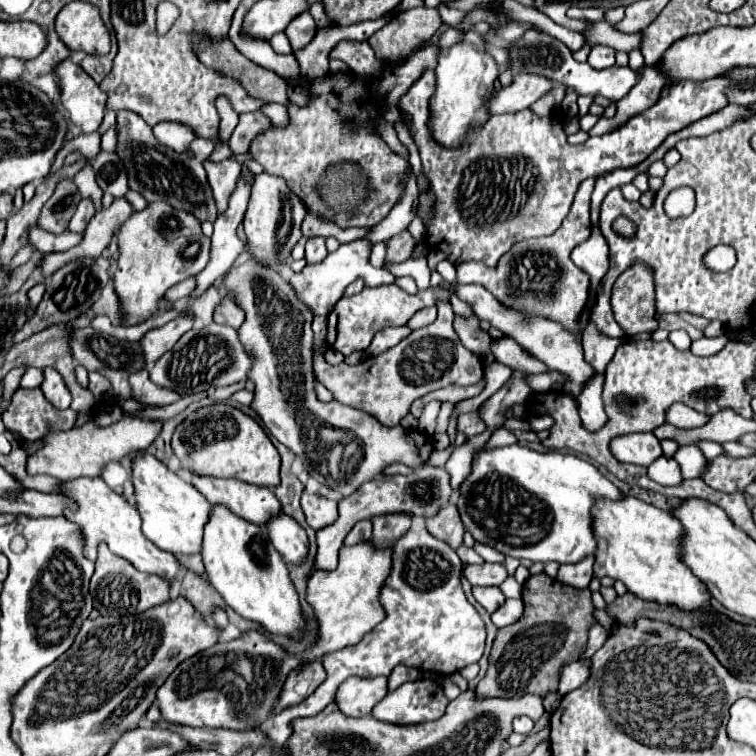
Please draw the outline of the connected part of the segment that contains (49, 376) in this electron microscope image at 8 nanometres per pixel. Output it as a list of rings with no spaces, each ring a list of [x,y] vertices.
[[[51,367],[43,369],[43,373],[45,373],[45,381],[43,381],[41,389],[43,389],[47,401],[51,401],[51,405],[57,407],[57,409],[69,409],[71,393],[65,387],[63,377],[55,369],[51,369]]]

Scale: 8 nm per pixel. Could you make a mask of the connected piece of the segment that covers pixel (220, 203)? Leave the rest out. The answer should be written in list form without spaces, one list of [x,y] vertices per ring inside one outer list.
[[[225,159],[221,163],[203,161],[203,167],[207,171],[207,179],[211,183],[217,209],[219,209],[219,213],[223,213],[227,209],[231,193],[235,191],[235,185],[239,181],[241,164],[233,159]]]

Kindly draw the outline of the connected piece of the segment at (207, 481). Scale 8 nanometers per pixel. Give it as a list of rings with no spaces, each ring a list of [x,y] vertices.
[[[191,473],[191,483],[209,499],[209,503],[227,505],[235,515],[265,525],[267,519],[281,513],[281,505],[271,489],[249,485],[239,479],[215,479]]]

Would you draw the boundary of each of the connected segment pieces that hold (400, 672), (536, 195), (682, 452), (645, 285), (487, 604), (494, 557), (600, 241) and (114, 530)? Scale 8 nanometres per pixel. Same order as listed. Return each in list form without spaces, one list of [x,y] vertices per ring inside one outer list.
[[[399,665],[399,667],[395,667],[393,673],[391,673],[387,689],[389,689],[389,691],[395,691],[399,685],[403,685],[403,683],[407,683],[407,681],[417,681],[417,679],[419,679],[419,671],[417,671],[417,669],[409,669],[409,667],[405,667],[405,665]]]
[[[431,69],[423,71],[423,75],[421,75],[421,77],[411,85],[411,89],[399,99],[399,109],[401,109],[401,113],[403,113],[405,125],[407,125],[407,129],[409,129],[409,133],[411,133],[411,137],[413,137],[417,149],[419,149],[419,153],[421,153],[423,173],[425,173],[425,177],[429,179],[429,185],[431,185],[431,189],[433,189],[435,195],[437,195],[435,217],[433,217],[431,223],[427,225],[427,239],[425,239],[425,241],[427,241],[431,247],[443,251],[443,253],[449,257],[449,261],[451,261],[453,265],[459,265],[459,263],[463,263],[463,261],[473,261],[473,259],[475,259],[475,261],[483,261],[483,263],[489,265],[489,267],[495,267],[495,263],[499,261],[499,257],[501,257],[503,253],[507,253],[507,249],[511,249],[515,243],[527,239],[527,237],[541,237],[541,235],[551,235],[551,233],[555,233],[555,231],[559,229],[561,221],[567,217],[569,207],[571,207],[571,201],[573,201],[573,197],[575,197],[575,193],[577,193],[577,189],[579,189],[579,185],[581,185],[581,181],[585,181],[587,177],[601,177],[603,173],[611,173],[611,171],[621,169],[621,167],[635,167],[635,165],[639,165],[639,163],[645,161],[671,133],[677,133],[679,129],[685,129],[687,125],[691,125],[691,123],[695,123],[695,121],[699,121],[699,119],[703,119],[703,117],[707,117],[707,115],[711,115],[711,113],[717,113],[717,111],[721,111],[723,107],[727,107],[727,103],[729,103],[729,101],[727,101],[727,95],[725,95],[727,87],[737,87],[737,89],[741,89],[741,85],[737,85],[737,83],[735,83],[733,79],[729,79],[729,77],[715,77],[715,79],[709,79],[709,81],[673,81],[673,79],[667,79],[667,85],[663,87],[663,93],[661,93],[659,101],[657,101],[653,107],[649,107],[647,111],[643,111],[643,113],[631,117],[629,121],[625,121],[623,125],[619,125],[617,129],[613,129],[611,133],[601,135],[601,137],[593,137],[593,139],[589,139],[589,141],[585,141],[585,143],[581,143],[581,145],[575,145],[575,147],[567,143],[567,135],[565,135],[565,131],[563,131],[563,117],[561,117],[561,113],[551,113],[551,115],[539,117],[539,115],[535,115],[531,109],[523,109],[523,111],[517,111],[517,113],[493,115],[493,117],[489,117],[489,121],[487,121],[483,127],[475,129],[475,133],[471,133],[471,137],[467,137],[467,141],[463,141],[463,145],[461,145],[459,149],[443,149],[443,145],[439,145],[439,143],[431,137],[429,125],[427,125],[429,115],[431,115],[429,99],[431,99],[433,93],[435,93],[435,71],[431,71]]]
[[[685,445],[675,453],[675,461],[681,465],[683,479],[697,479],[703,477],[703,469],[707,469],[709,459],[697,445]]]
[[[635,263],[619,275],[611,291],[611,309],[627,337],[657,329],[655,283],[647,265]]]
[[[473,587],[473,597],[489,611],[495,613],[499,605],[503,605],[505,595],[501,593],[499,587]]]
[[[477,543],[477,545],[475,545],[475,551],[477,551],[485,561],[489,561],[489,563],[505,563],[505,557],[503,557],[499,551],[491,549],[491,547],[485,547],[485,545]]]
[[[593,227],[591,237],[579,247],[575,247],[571,259],[591,277],[591,289],[595,289],[609,269],[609,247],[599,227]]]
[[[81,477],[81,479],[63,481],[61,483],[61,495],[75,505],[75,507],[65,507],[63,515],[67,521],[79,525],[79,533],[83,533],[83,543],[85,543],[83,553],[87,553],[87,559],[95,561],[95,549],[101,541],[105,541],[113,553],[131,561],[135,565],[135,569],[139,569],[143,573],[155,573],[159,577],[167,577],[169,581],[175,581],[177,571],[179,571],[177,559],[171,553],[153,545],[143,535],[139,511],[133,505],[129,505],[123,499],[123,495],[109,489],[103,479]]]

